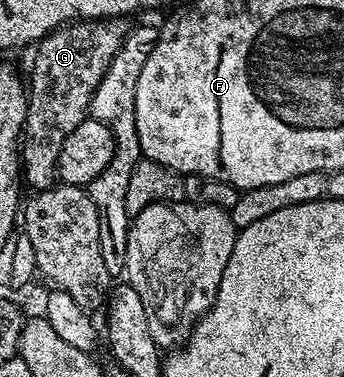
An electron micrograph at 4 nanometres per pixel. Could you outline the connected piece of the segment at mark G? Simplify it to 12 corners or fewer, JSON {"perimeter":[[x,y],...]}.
{"perimeter":[[123,17],[39,41],[21,149],[35,191],[55,185],[88,118]]}

